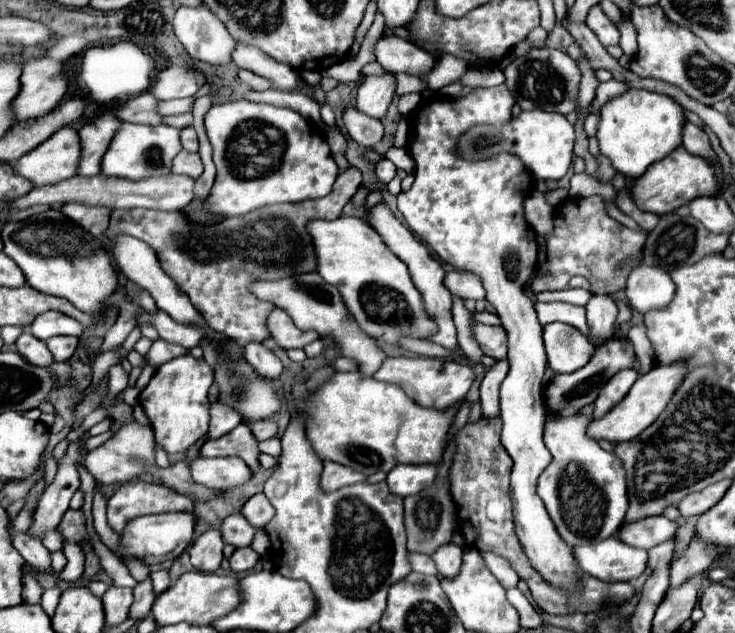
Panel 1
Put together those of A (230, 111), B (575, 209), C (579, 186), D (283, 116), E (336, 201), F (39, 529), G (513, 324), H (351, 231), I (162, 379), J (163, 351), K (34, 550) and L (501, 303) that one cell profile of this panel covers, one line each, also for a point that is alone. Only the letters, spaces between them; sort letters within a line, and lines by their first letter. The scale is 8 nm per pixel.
A D
B
C
E
F
G L
H
I
J
K

